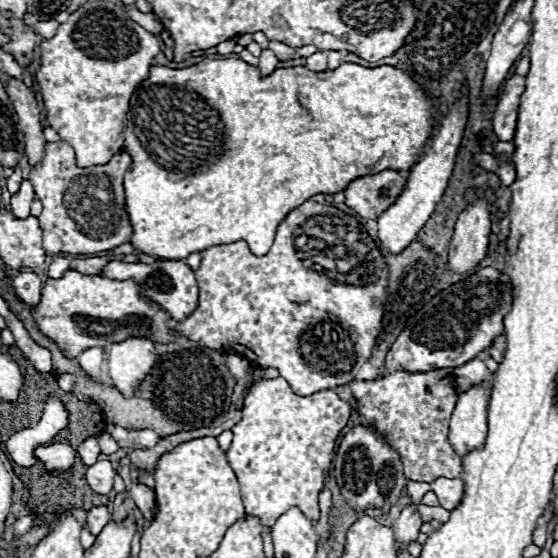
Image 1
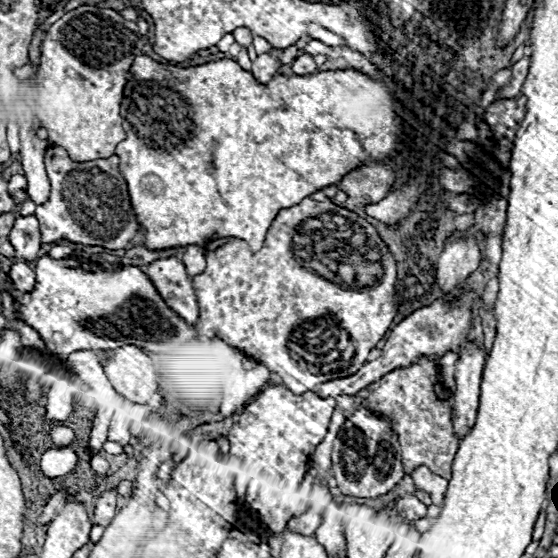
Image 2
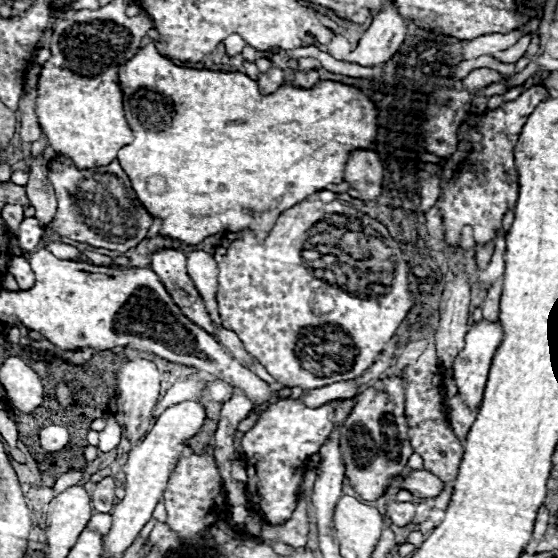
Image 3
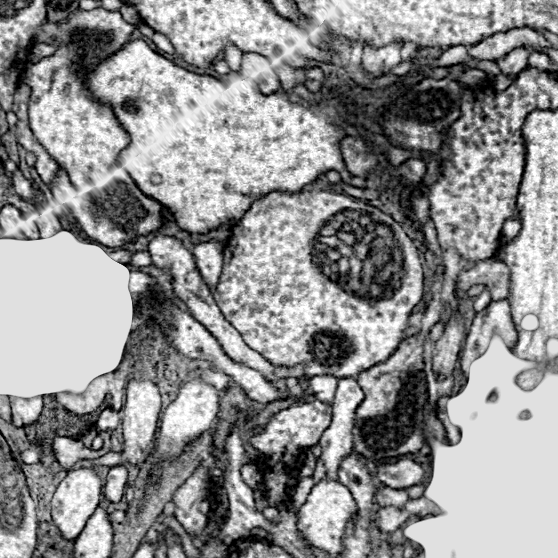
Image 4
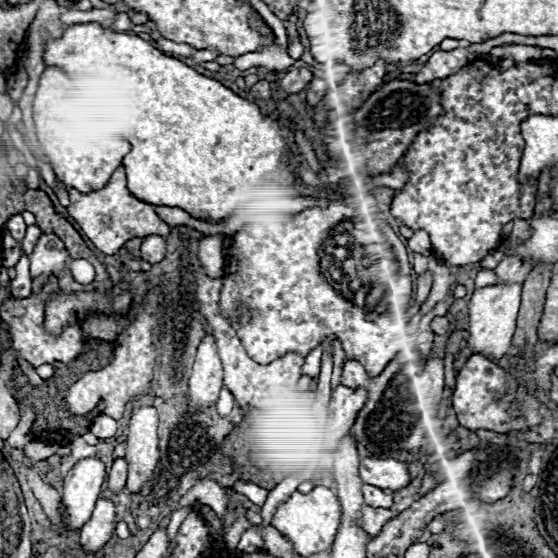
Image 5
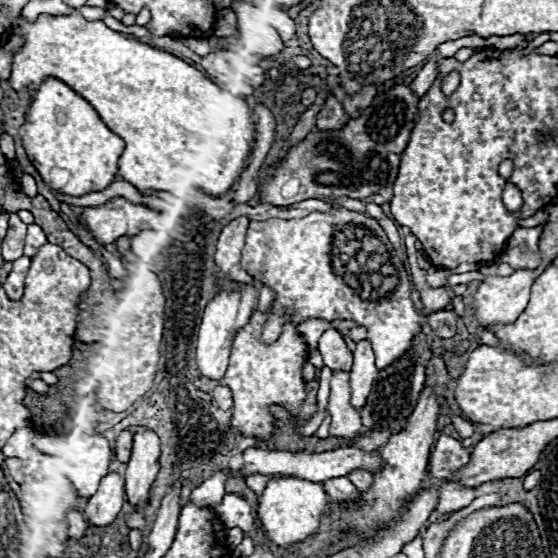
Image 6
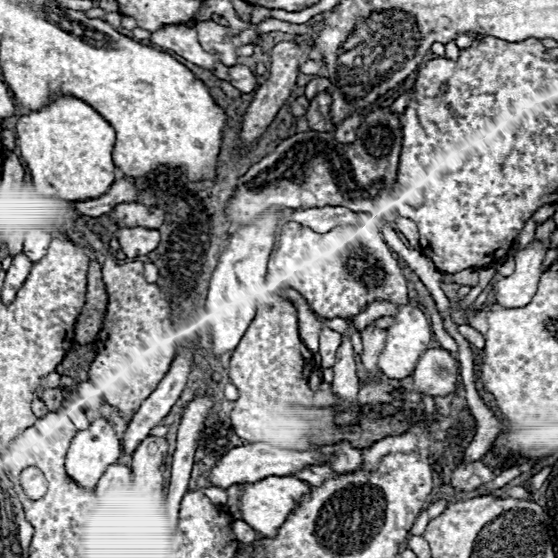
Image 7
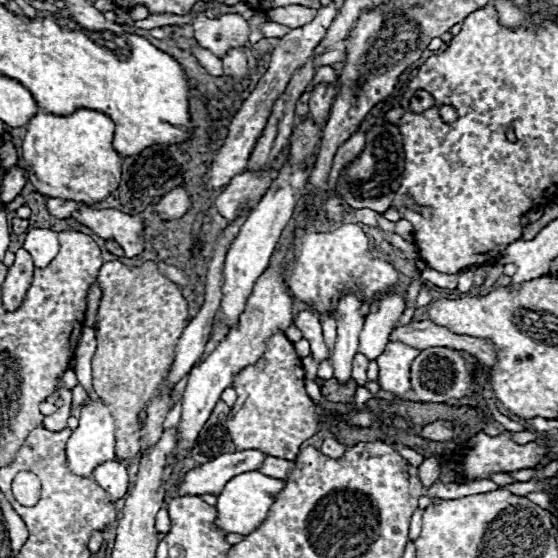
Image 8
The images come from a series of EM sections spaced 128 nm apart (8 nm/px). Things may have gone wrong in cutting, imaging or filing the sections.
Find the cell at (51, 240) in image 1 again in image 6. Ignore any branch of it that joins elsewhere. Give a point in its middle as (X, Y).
(118, 217)

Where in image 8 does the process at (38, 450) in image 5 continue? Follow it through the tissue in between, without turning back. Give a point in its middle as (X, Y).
(57, 421)

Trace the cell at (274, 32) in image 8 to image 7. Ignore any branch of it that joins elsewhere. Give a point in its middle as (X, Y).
(214, 38)

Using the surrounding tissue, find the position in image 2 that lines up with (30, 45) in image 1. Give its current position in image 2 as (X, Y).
(26, 43)

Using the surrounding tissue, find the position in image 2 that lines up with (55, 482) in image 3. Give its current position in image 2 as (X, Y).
(59, 484)

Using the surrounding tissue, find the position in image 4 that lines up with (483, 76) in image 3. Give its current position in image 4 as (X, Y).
(487, 73)

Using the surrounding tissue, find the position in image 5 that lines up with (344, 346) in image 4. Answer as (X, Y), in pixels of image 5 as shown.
(341, 354)

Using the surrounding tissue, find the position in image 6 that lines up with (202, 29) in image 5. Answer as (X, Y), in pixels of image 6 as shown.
(199, 28)

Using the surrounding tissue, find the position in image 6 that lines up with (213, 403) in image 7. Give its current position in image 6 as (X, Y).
(211, 402)

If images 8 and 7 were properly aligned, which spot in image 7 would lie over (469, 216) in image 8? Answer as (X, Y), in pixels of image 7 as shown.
(473, 213)

